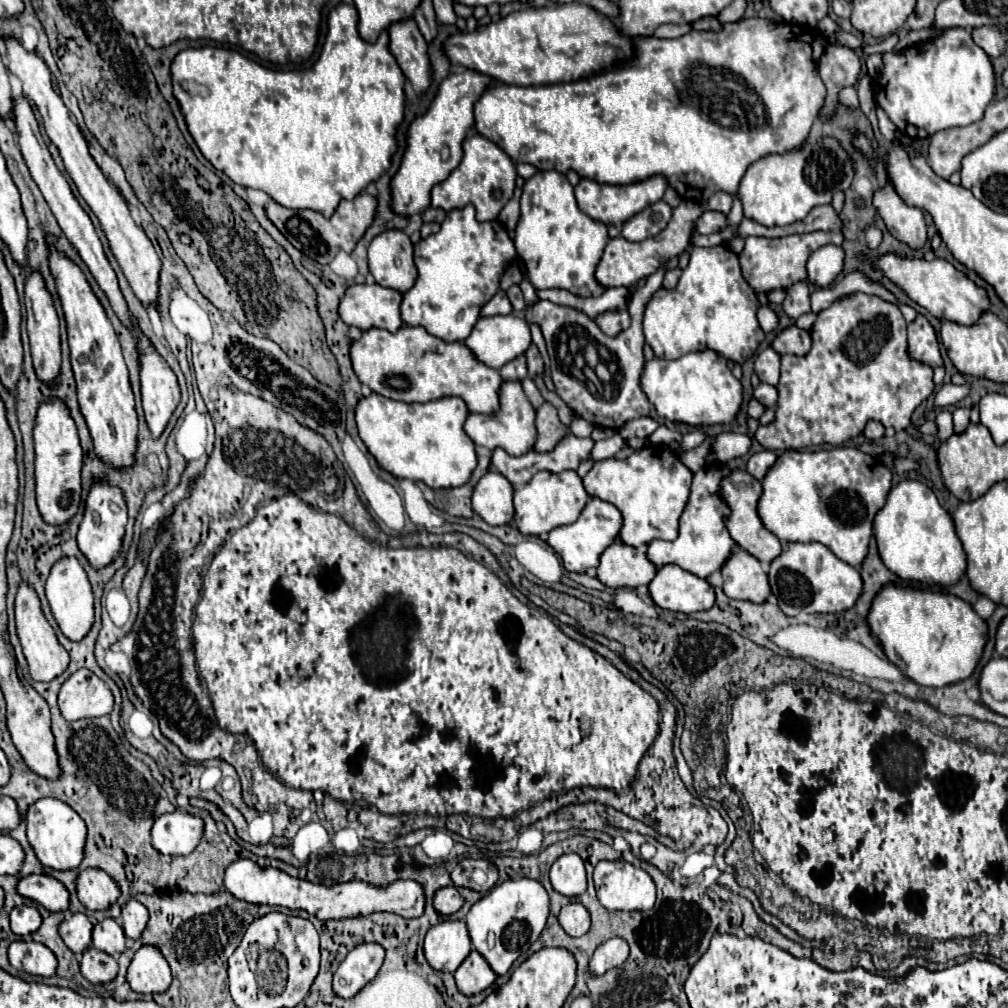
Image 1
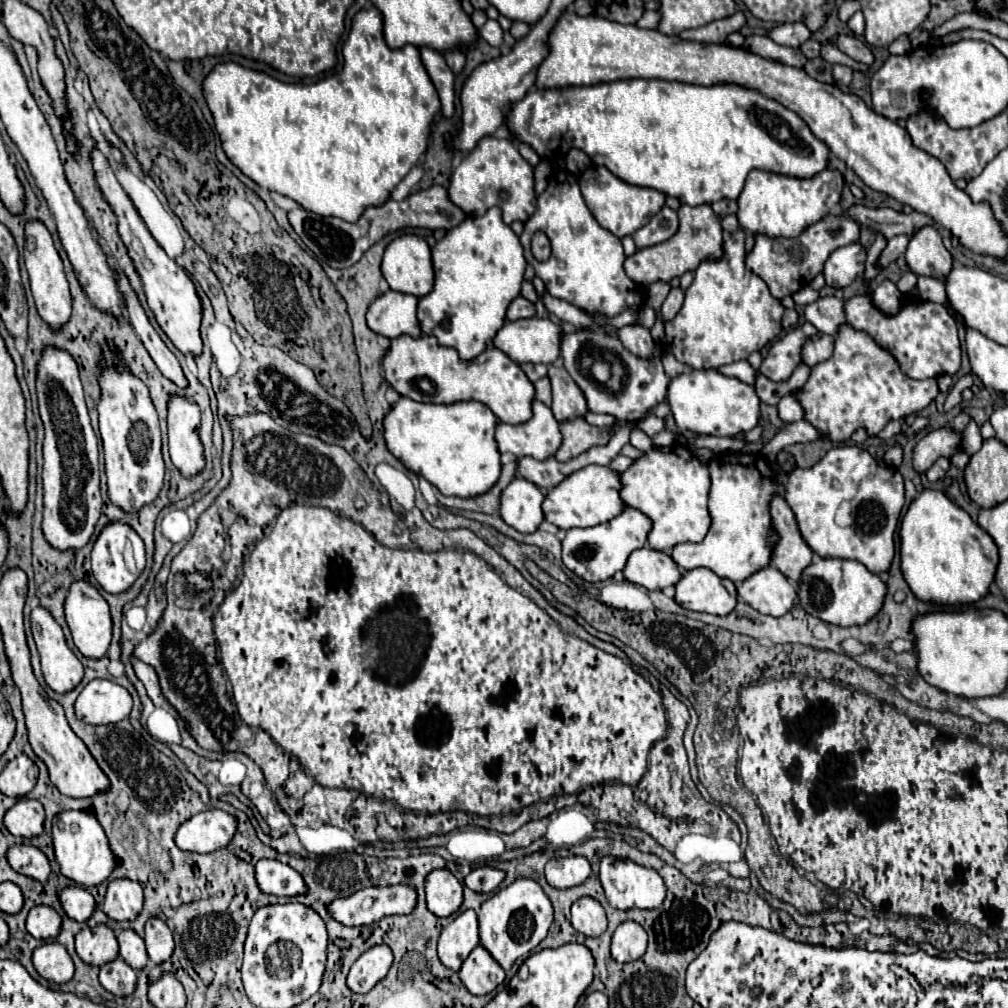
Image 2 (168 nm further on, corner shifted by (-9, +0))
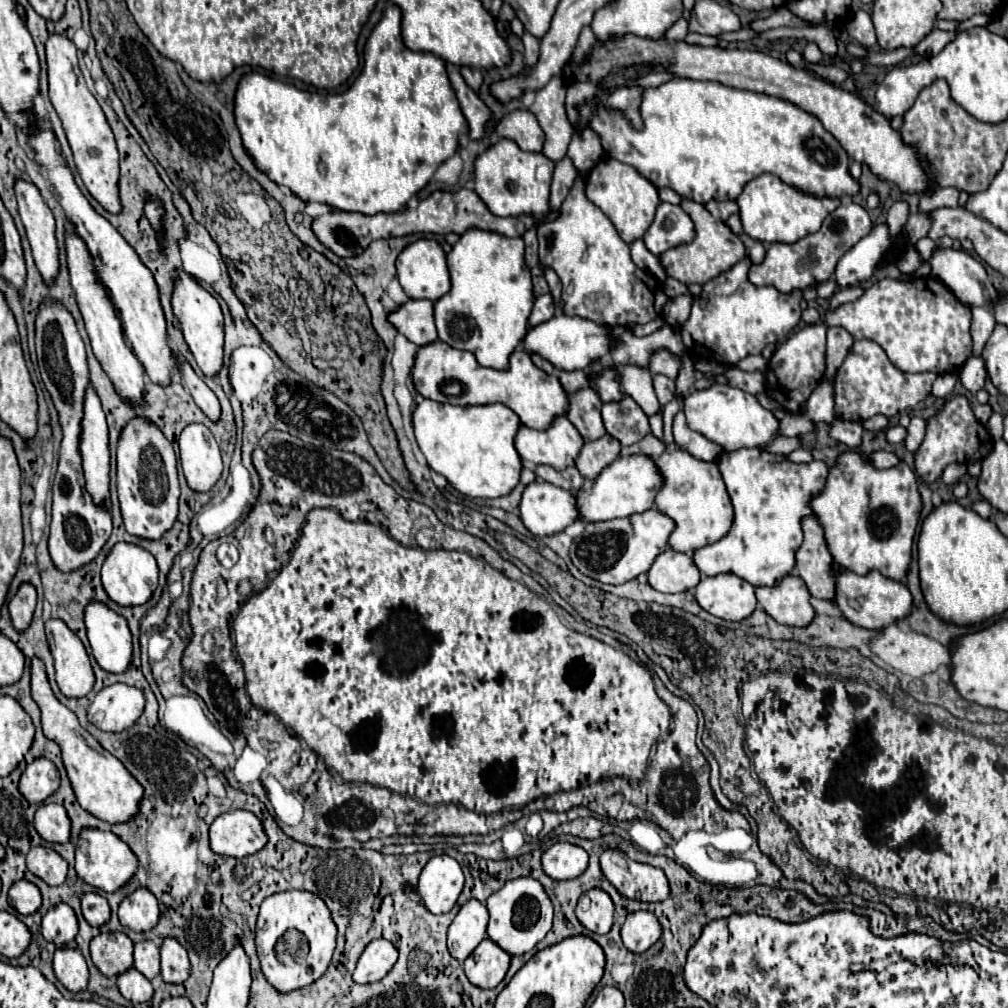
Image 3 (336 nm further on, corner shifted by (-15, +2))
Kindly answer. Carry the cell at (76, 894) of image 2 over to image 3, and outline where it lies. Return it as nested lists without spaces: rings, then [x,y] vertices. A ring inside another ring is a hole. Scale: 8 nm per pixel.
[[[97,892],[83,894],[83,898],[81,898],[81,910],[83,910],[85,920],[91,926],[105,924],[109,920],[109,914],[111,914],[107,900],[101,894],[97,894]]]

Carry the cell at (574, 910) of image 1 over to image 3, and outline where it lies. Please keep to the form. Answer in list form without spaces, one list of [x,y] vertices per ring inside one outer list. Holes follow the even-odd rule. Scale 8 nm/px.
[[[599,888],[587,890],[579,898],[575,912],[579,922],[595,934],[607,934],[613,926],[613,900]]]

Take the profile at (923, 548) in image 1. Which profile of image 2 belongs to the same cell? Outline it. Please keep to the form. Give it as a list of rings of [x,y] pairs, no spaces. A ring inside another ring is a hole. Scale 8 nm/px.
[[[923,490],[901,522],[901,570],[913,594],[927,604],[973,604],[989,594],[999,564],[993,538],[943,492]]]

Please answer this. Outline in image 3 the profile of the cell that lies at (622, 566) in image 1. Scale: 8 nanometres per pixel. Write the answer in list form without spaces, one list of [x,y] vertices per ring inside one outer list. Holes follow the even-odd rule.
[[[665,550],[655,556],[647,580],[657,592],[685,592],[699,584],[699,570],[691,556],[675,550]]]

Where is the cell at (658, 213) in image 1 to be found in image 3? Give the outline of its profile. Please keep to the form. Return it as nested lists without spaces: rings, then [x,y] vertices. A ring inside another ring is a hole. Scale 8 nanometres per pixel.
[[[661,202],[655,214],[655,220],[645,232],[643,240],[649,252],[659,256],[669,248],[691,242],[693,236],[695,236],[695,230],[689,214],[681,206]]]

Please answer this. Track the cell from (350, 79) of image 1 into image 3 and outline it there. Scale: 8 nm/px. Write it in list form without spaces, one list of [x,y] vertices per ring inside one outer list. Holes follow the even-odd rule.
[[[397,6],[387,8],[383,12],[381,20],[377,22],[377,26],[373,28],[373,32],[369,34],[369,38],[365,42],[365,48],[363,48],[363,60],[365,60],[365,66],[363,66],[361,74],[355,78],[355,82],[343,94],[307,92],[307,90],[295,88],[293,84],[285,84],[285,82],[273,80],[269,76],[257,74],[257,72],[245,74],[245,76],[241,76],[237,92],[235,92],[235,102],[233,102],[235,124],[237,124],[239,134],[241,134],[243,148],[249,154],[249,158],[255,162],[255,166],[263,174],[267,174],[269,180],[273,180],[279,186],[289,188],[301,200],[305,200],[305,202],[321,202],[321,204],[327,204],[327,206],[343,210],[343,212],[359,212],[359,214],[365,214],[365,216],[373,216],[373,214],[379,214],[379,212],[391,214],[391,212],[403,210],[407,206],[409,198],[415,192],[419,192],[433,178],[437,166],[445,158],[449,158],[449,156],[453,156],[457,152],[457,134],[459,132],[467,132],[467,120],[463,118],[463,114],[459,110],[459,104],[457,104],[457,98],[455,98],[455,92],[453,92],[453,88],[449,84],[445,62],[441,58],[437,58],[435,54],[431,54],[431,52],[407,50],[407,46],[403,44],[403,40],[401,40],[401,10]]]

